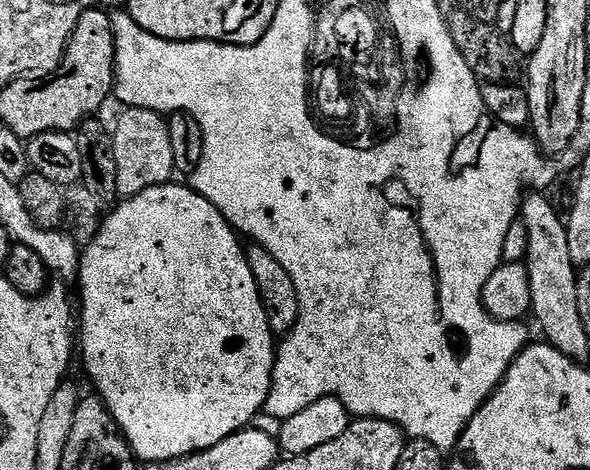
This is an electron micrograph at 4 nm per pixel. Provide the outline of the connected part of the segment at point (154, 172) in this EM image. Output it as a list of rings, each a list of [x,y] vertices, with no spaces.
[[[124,108],[121,111],[120,121],[114,125],[114,157],[118,164],[118,192],[121,197],[137,196],[142,190],[150,190],[159,184],[169,183],[173,179],[176,167],[174,166],[174,146],[170,146],[170,130],[167,119],[161,113],[145,108]]]

